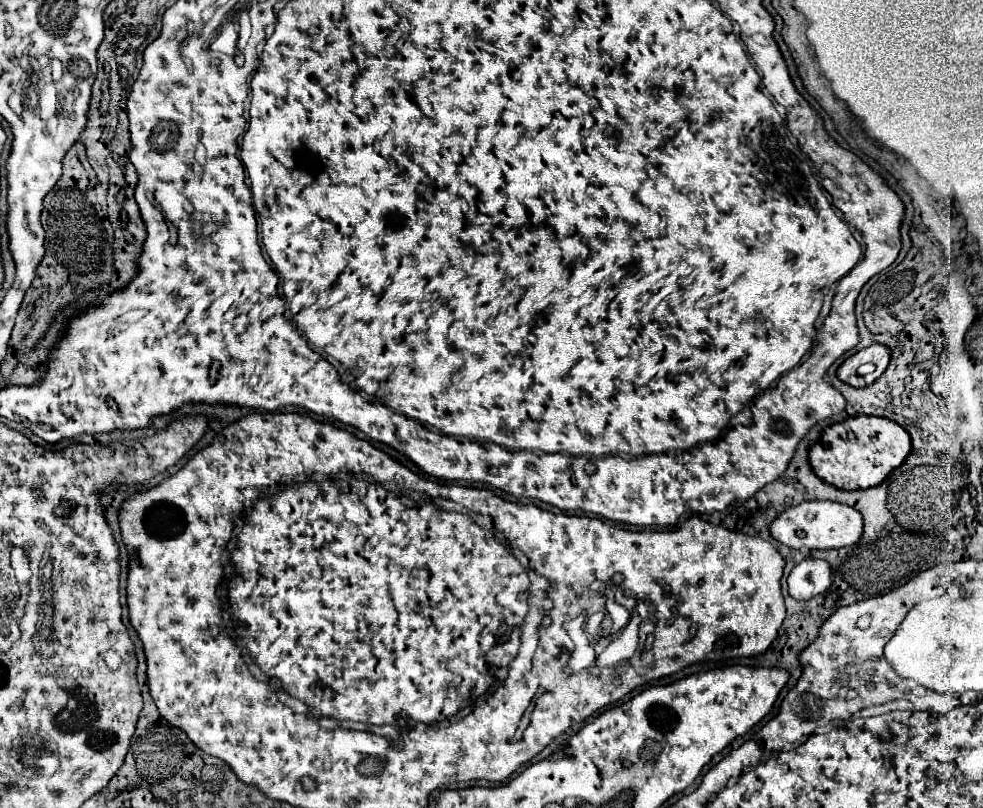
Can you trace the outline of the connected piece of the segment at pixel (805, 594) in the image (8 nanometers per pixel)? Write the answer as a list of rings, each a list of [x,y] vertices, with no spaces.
[[[807,557],[791,569],[787,583],[793,599],[809,601],[817,595],[823,595],[833,585],[833,567],[825,559]]]

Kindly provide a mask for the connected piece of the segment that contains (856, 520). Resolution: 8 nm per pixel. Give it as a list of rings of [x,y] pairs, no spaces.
[[[805,501],[781,513],[771,525],[771,535],[791,549],[839,549],[855,545],[863,535],[863,515],[845,503],[837,501]]]

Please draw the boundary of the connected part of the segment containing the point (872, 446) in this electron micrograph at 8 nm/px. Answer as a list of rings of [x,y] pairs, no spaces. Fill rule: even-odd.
[[[859,415],[825,429],[817,445],[809,449],[809,463],[813,465],[815,475],[825,479],[833,487],[857,491],[881,485],[889,477],[889,473],[907,459],[909,453],[911,437],[899,423],[885,417]]]

